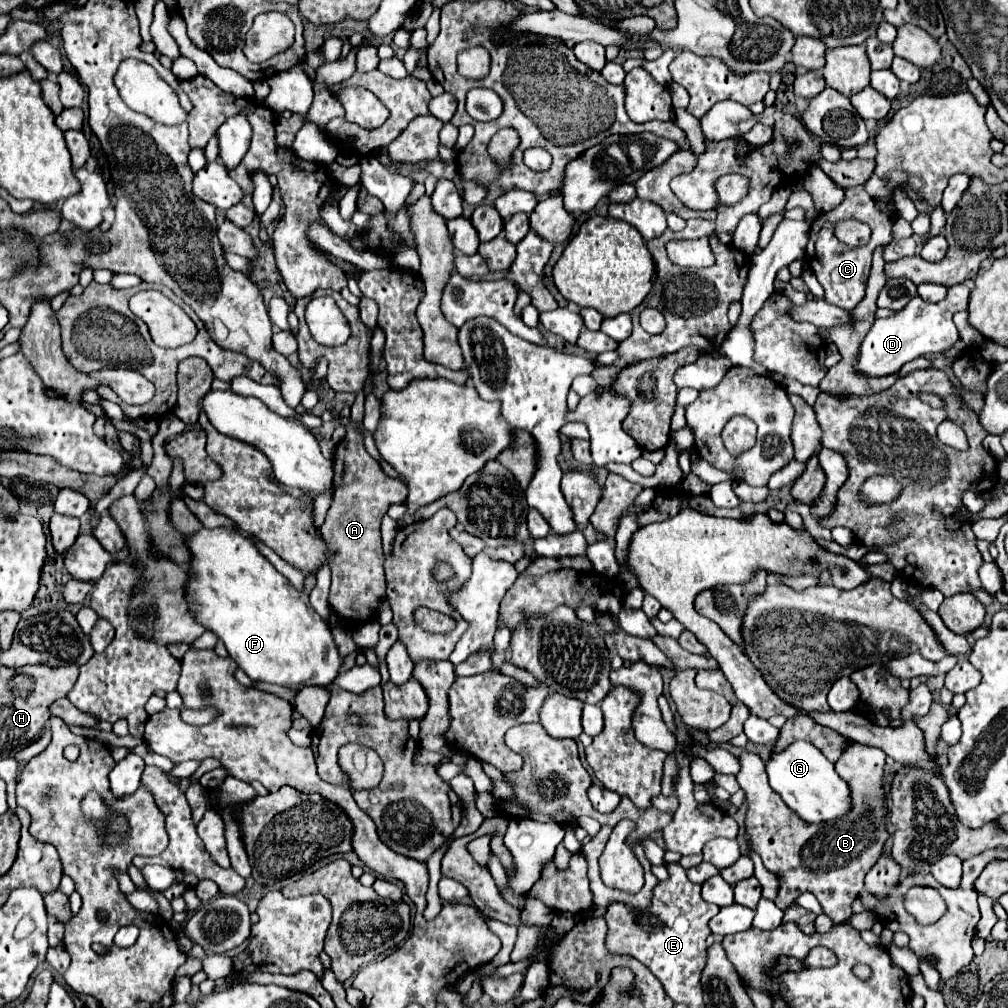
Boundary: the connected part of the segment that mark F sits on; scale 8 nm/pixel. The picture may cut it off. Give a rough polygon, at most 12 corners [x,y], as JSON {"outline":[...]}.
{"outline":[[228,527],[188,537],[190,609],[252,681],[342,669],[308,595]]}

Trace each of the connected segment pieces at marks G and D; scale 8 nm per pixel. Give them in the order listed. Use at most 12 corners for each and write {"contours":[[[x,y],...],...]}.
{"contours":[[[808,741],[766,761],[770,787],[808,823],[848,813],[848,785]],[[960,283],[940,303],[916,295],[876,319],[860,347],[856,371],[896,373],[920,355],[960,339],[952,323],[966,311]]]}

